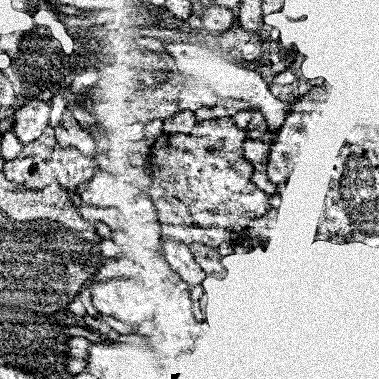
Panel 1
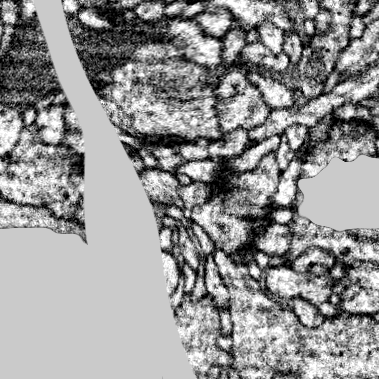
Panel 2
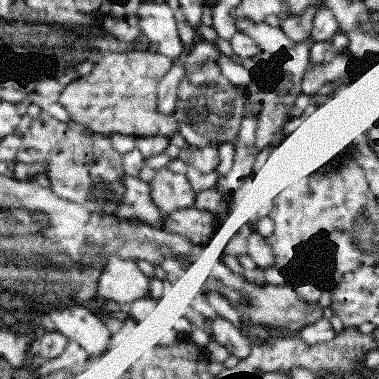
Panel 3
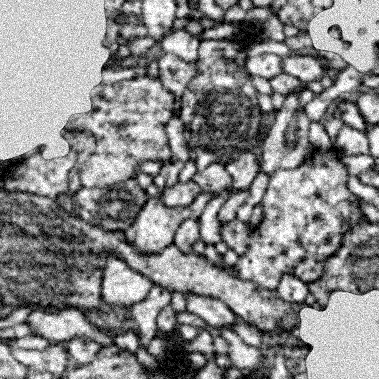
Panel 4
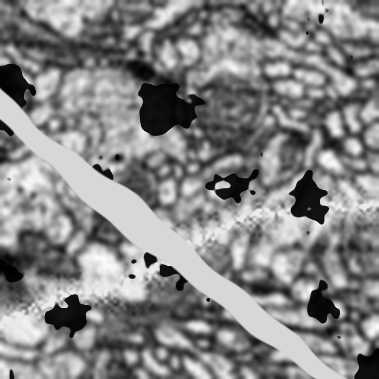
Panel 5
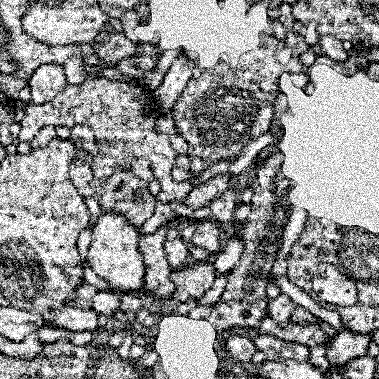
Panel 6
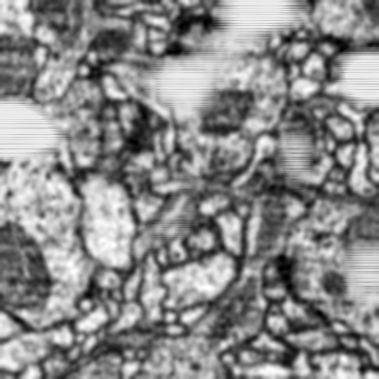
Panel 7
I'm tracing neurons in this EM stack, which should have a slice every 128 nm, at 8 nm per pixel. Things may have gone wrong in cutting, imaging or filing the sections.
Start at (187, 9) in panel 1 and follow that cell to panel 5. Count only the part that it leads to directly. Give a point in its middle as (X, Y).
(188, 48)

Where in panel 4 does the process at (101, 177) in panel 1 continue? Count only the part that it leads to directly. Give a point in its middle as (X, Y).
(153, 231)

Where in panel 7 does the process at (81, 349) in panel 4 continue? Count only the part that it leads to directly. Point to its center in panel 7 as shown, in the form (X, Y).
(25, 255)

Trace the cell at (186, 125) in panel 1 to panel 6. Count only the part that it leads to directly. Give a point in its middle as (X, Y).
(223, 209)

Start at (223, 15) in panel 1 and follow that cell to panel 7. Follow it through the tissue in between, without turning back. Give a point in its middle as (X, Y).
(304, 89)

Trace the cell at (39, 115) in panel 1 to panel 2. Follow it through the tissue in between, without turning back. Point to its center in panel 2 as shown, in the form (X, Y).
(0, 134)

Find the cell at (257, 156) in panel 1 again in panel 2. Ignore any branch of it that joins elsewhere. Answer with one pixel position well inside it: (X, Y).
(284, 156)

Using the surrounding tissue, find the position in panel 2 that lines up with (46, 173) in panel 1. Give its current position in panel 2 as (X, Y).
(30, 178)

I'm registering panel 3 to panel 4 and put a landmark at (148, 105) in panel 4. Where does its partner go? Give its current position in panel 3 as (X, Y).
(138, 93)

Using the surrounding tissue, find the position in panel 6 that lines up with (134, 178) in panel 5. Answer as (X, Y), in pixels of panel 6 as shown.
(128, 191)

